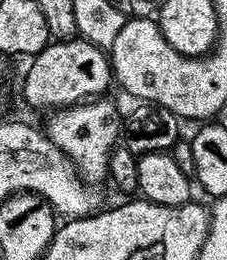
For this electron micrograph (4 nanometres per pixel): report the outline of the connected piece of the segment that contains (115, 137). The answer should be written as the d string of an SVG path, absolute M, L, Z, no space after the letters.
M98 96L88 102L79 102L76 106L67 106L64 110L54 110L43 125L43 133L69 157L77 175L86 184L101 184L101 181L104 183L108 179L109 161L121 137L122 111L117 111L116 104L107 99Z

